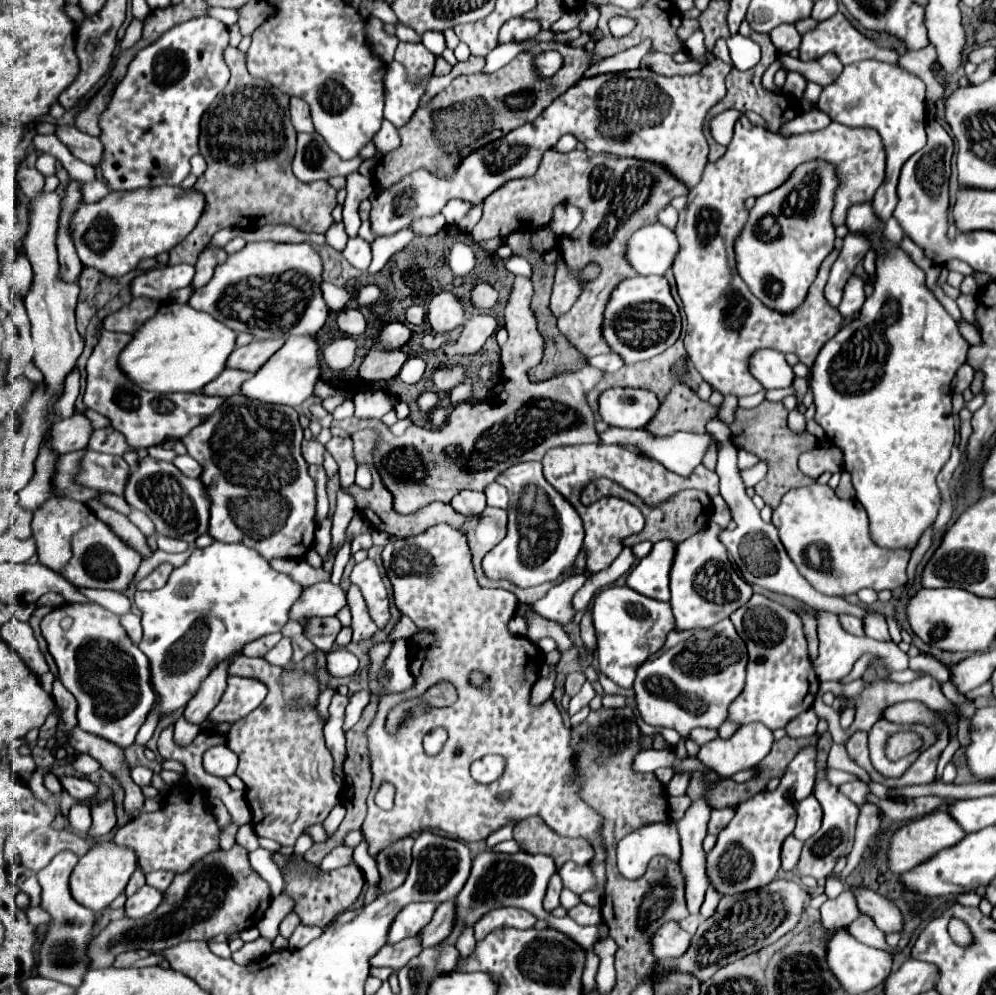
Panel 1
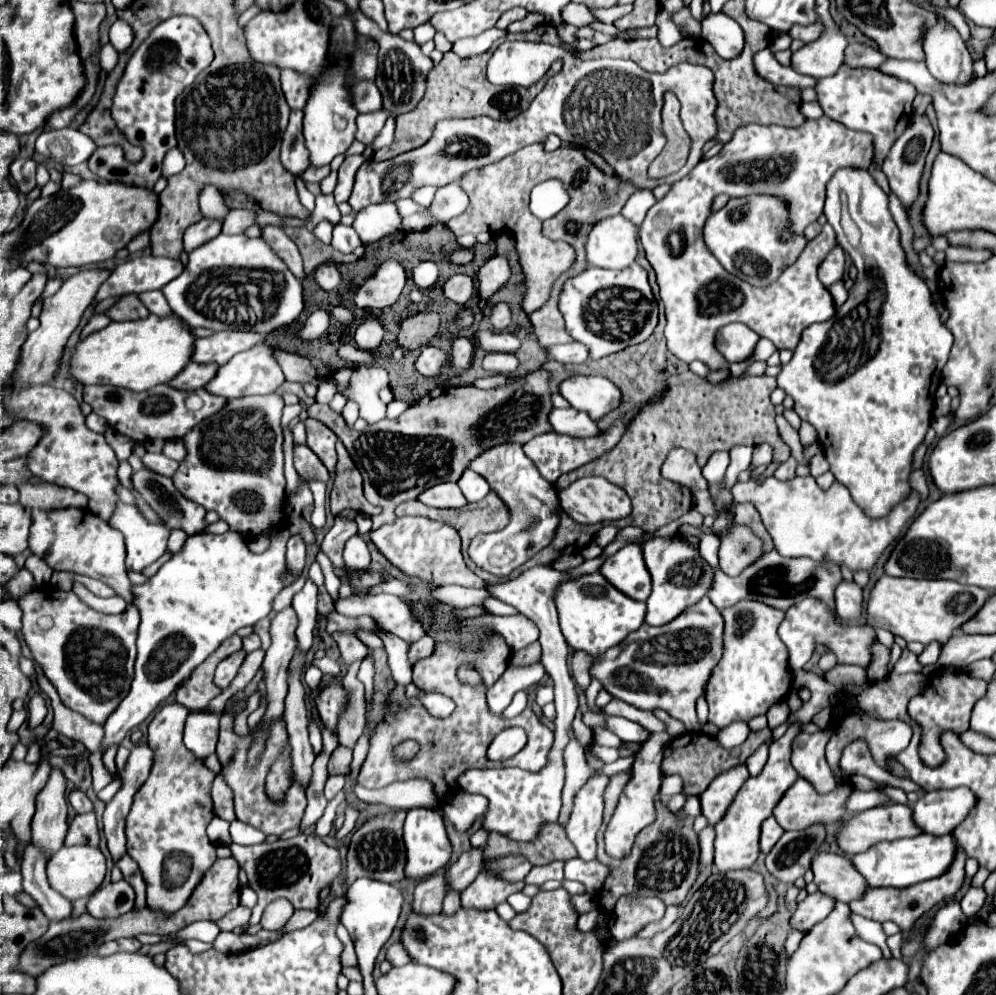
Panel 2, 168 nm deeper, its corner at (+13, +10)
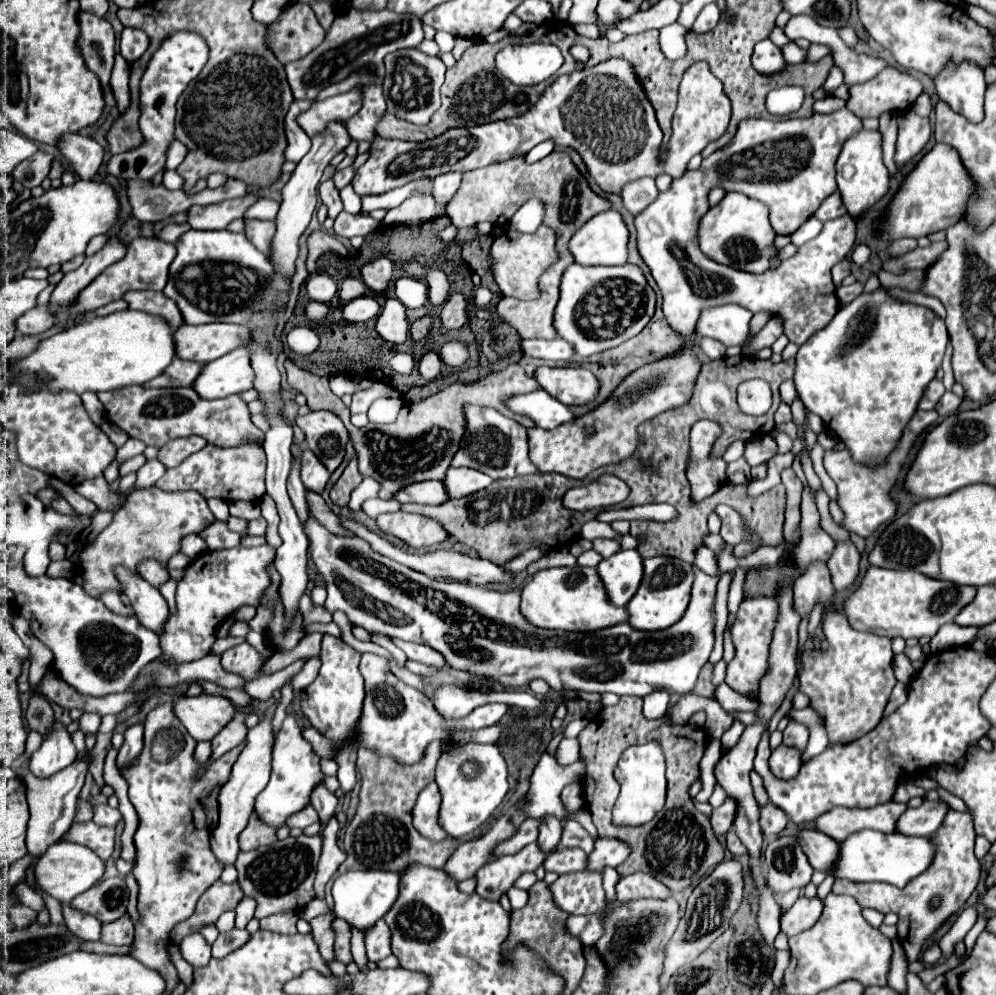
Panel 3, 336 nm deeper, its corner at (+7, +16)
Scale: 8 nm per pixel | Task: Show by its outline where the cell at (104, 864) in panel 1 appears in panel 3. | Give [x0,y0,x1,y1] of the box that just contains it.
[34,842,104,904]

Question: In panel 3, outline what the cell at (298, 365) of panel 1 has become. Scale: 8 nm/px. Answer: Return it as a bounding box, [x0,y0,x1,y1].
[192,348,254,400]

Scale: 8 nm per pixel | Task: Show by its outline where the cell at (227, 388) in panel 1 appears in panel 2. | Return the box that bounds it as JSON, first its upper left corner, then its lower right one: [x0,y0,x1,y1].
[170,364,218,390]

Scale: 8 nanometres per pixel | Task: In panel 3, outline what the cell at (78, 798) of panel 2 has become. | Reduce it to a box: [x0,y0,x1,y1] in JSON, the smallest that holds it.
[94,804,122,828]

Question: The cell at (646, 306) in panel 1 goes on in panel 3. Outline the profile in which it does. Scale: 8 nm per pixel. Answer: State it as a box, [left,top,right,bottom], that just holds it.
[554,264,656,358]

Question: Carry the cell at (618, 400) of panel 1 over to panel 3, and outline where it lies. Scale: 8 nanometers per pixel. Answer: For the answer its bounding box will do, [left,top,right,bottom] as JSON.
[534,366,598,406]

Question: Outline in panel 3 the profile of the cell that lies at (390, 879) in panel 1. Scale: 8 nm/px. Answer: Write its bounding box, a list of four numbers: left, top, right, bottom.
[336,742,458,876]

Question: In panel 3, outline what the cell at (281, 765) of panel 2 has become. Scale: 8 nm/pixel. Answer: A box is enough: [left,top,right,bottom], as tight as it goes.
[254,716,324,828]

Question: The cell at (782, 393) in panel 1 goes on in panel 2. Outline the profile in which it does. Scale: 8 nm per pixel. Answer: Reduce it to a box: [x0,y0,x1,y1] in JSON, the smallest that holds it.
[778,170,952,518]

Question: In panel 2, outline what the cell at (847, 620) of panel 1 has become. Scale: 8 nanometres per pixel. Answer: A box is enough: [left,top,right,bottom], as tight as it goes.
[708,550,842,610]

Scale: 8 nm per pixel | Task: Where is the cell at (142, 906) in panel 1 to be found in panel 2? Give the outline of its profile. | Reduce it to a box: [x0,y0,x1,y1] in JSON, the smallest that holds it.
[88,880,134,918]

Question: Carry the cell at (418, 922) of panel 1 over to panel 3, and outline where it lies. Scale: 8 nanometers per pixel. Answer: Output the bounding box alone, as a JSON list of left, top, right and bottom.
[332,870,400,932]

